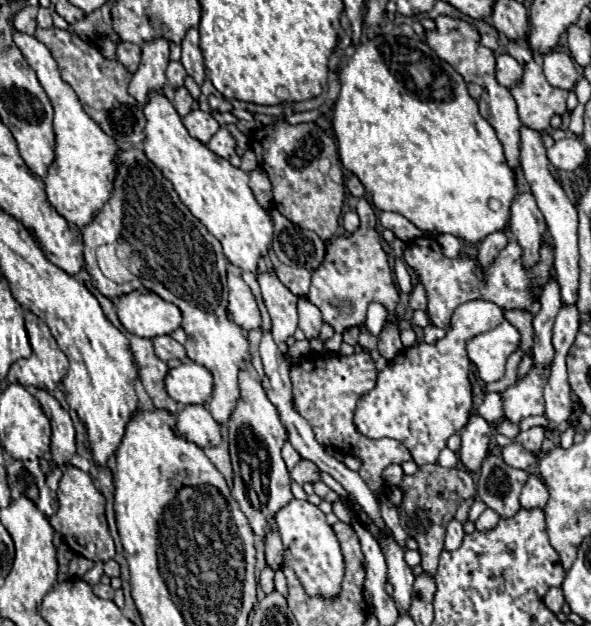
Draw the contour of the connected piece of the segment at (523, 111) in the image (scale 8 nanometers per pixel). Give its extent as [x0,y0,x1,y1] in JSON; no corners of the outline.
[512,62,566,124]

